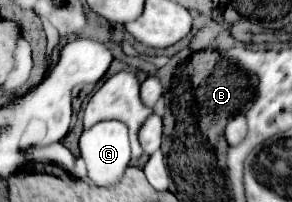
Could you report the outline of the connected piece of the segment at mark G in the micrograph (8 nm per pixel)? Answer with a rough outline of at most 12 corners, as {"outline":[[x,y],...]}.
{"outline":[[103,120],[79,138],[95,186],[113,186],[129,166],[127,126]]}

